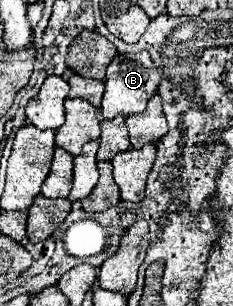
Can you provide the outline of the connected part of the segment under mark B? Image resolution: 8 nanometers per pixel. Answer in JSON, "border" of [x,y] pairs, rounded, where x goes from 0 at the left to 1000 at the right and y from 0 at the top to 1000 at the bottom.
{"border":[[[601,167],[601,173],[541,173],[541,180],[506,180],[481,193],[481,206],[455,225],[455,297],[438,317],[438,376],[455,389],[481,389],[498,376],[567,376],[567,369],[601,369],[618,363],[644,310],[661,310],[661,297],[687,278],[687,239],[661,219],[661,206],[644,199],[635,167]]]}

